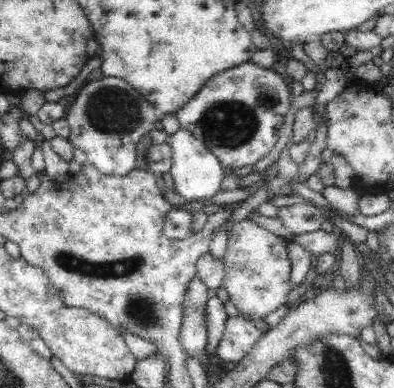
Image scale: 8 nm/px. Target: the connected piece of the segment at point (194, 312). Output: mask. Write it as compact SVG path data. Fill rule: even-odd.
M195 277L189 283L187 297L185 297L185 321L179 333L179 341L185 347L185 353L189 357L199 359L203 365L209 365L209 355L203 351L207 343L207 327L205 327L205 307L209 301L207 285L201 283L199 277Z

